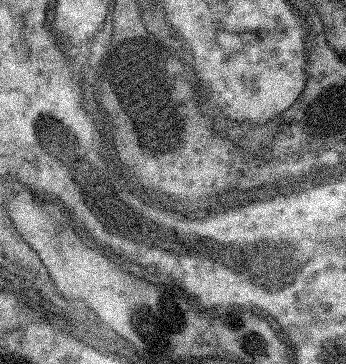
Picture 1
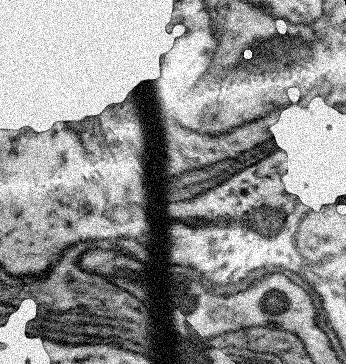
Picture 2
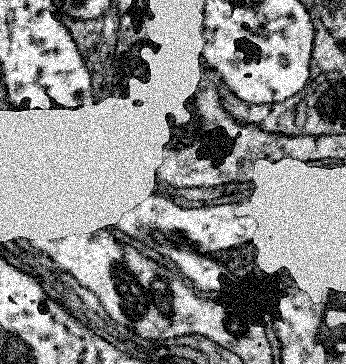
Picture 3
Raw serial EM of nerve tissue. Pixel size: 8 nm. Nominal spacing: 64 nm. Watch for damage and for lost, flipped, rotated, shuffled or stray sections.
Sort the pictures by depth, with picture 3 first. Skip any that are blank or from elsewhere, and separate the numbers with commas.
3, 1, 2

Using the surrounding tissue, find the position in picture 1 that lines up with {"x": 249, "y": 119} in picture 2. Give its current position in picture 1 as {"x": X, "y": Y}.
{"x": 292, "y": 157}

